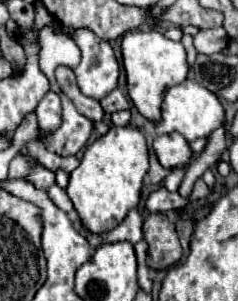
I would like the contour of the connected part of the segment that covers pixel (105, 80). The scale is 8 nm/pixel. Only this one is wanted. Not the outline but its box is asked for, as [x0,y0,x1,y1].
[62,27,120,99]

